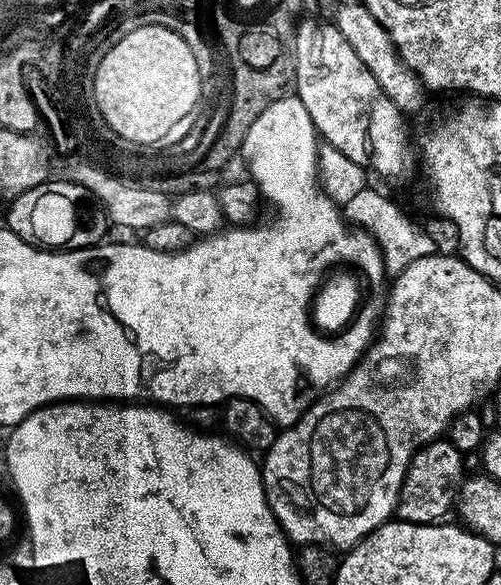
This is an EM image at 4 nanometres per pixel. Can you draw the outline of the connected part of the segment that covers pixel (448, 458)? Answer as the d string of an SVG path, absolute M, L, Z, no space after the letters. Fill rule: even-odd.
M440 438L415 450L399 491L397 516L404 524L438 524L458 499L465 479L464 455L448 439Z

